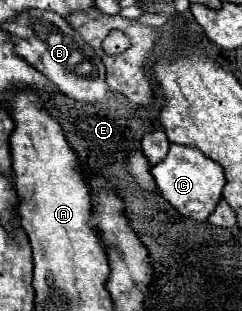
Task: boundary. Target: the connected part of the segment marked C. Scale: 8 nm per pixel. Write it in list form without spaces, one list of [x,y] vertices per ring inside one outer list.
[[[171,145],[167,157],[157,163],[151,169],[155,183],[161,191],[161,195],[185,217],[195,219],[195,221],[207,221],[211,211],[217,207],[221,201],[221,191],[225,187],[225,175],[223,167],[203,153],[195,151],[193,147],[181,147],[181,145]]]

